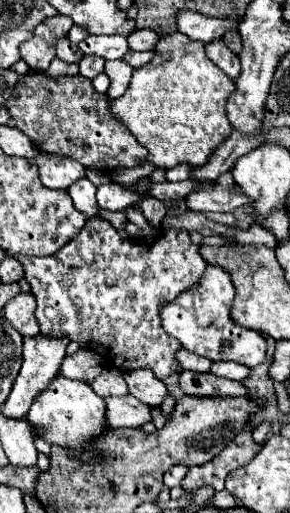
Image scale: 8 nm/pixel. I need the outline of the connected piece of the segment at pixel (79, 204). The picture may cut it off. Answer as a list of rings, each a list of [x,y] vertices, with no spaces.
[[[84,177],[82,181],[76,181],[76,185],[70,185],[68,189],[72,201],[74,201],[74,207],[84,213],[88,219],[92,217],[100,217],[100,207],[96,203],[96,187]]]

